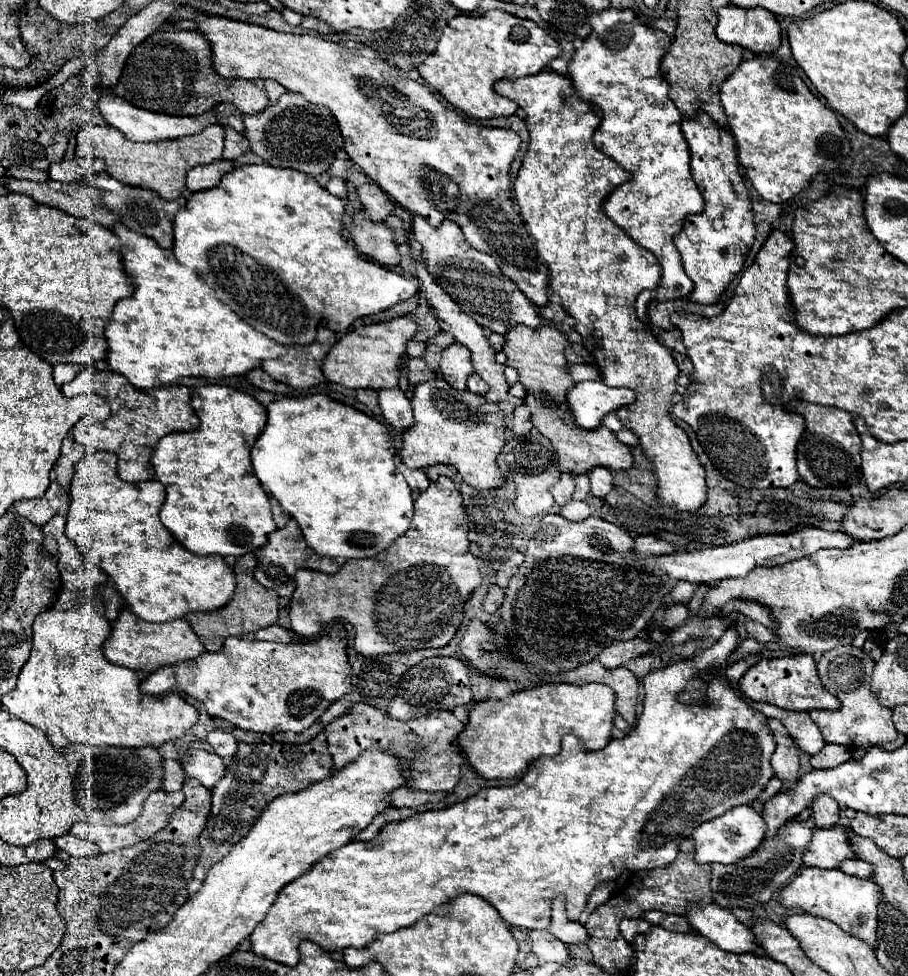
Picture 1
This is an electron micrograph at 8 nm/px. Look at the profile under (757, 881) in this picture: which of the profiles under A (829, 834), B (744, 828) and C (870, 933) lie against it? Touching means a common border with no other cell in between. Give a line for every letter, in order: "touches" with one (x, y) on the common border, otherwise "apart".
A: touches (805, 848)
B: touches (741, 860)
C: touches (788, 881)

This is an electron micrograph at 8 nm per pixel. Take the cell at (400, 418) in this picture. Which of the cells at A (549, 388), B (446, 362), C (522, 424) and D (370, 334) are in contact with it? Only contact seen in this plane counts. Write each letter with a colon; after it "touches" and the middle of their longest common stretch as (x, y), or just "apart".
A: apart
B: apart
C: apart
D: touches (387, 387)

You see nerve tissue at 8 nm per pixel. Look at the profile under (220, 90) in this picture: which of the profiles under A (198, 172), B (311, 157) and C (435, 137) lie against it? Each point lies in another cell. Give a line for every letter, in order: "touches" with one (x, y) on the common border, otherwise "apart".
A: apart
B: touches (257, 112)
C: touches (212, 63)

